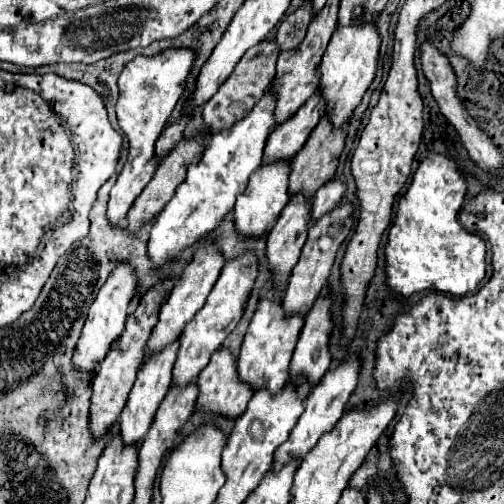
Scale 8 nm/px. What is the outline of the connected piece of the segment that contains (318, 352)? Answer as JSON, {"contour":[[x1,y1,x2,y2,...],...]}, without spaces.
{"contour":[[318,299,314,309,306,315,304,327,300,331,298,345,290,361,290,381,304,377,310,387,318,385,330,367,328,337,332,331,330,321,330,299]]}

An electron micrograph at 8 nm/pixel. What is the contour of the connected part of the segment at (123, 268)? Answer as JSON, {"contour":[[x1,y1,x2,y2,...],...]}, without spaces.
{"contour":[[120,263,108,277,108,281,102,285,96,301,92,303,90,311,88,311,88,319,84,323,80,341,74,349,74,357,72,357,72,365,78,373,84,375,94,375,100,367,100,363,104,361,104,357,112,351,114,341,122,335,124,331,124,323,126,323,126,313,128,313,128,305,134,297,134,287,136,287,136,277,132,267,128,267,126,263]]}

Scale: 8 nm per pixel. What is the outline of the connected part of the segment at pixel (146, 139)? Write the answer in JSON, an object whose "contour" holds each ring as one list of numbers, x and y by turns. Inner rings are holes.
{"contour":[[168,49,156,57,138,55,132,63,126,65,126,69,118,79,120,97,118,97,116,113,118,113,120,127,128,135,130,149,128,149,128,161,110,191,106,217,112,227,118,227,124,221,134,199,150,183,154,169,158,167,158,163,154,161,154,143,162,133,162,129,166,127,168,117,184,91,184,83,190,73,192,61,194,61,194,53,190,49]]}

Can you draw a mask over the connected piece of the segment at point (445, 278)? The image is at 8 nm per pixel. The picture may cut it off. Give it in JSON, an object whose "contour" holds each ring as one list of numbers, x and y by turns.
{"contour":[[428,155,404,197,388,233,386,275,392,291,408,297,414,291,436,289,450,295,474,291,486,273,486,245,482,237,458,223,458,211,466,195,460,167,448,155]]}

